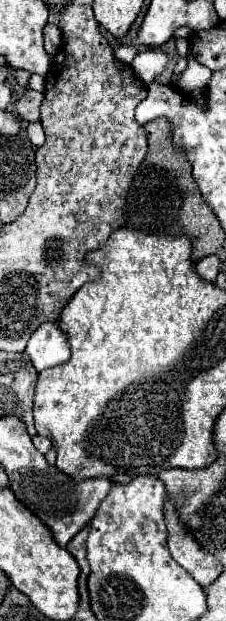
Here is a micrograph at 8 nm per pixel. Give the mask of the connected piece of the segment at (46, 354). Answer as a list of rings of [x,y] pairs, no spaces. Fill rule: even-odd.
[[[44,321],[32,333],[26,353],[30,355],[36,371],[62,365],[70,357],[70,345],[66,333],[60,329],[60,321]]]

